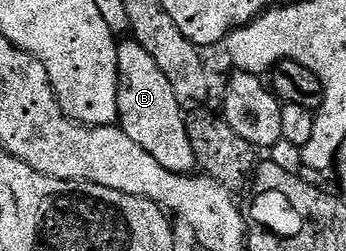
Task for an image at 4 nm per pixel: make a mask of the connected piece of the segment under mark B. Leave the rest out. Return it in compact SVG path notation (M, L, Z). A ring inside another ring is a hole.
M133 40L119 41L116 46L116 65L118 68L118 121L117 125L128 136L128 140L144 148L160 168L166 168L168 172L177 174L189 174L195 169L196 163L192 144L186 135L186 121L184 113L178 105L180 100L175 95L165 76L156 68L156 62Z

